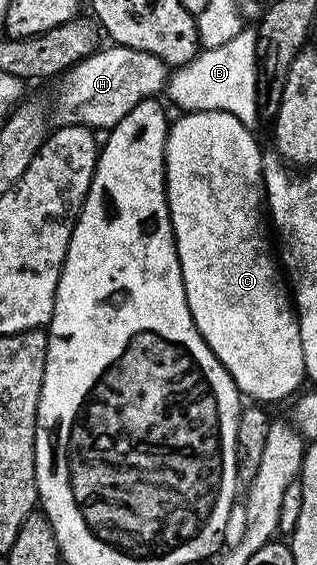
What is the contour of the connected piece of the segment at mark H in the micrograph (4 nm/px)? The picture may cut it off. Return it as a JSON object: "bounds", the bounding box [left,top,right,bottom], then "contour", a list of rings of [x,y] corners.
{"bounds":[52,44,168,131],"contour":[[[111,44],[109,48],[79,61],[61,78],[54,113],[52,109],[53,120],[55,117],[59,126],[86,125],[95,131],[109,131],[132,111],[132,107],[136,107],[136,103],[157,98],[165,90],[168,66],[156,59],[156,55],[123,45]]]}

